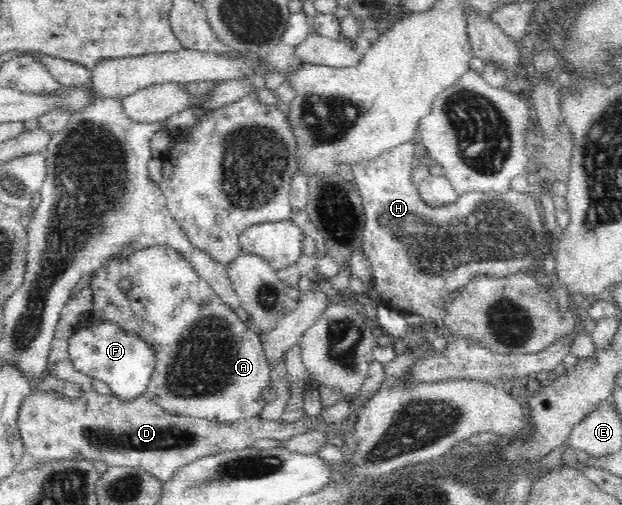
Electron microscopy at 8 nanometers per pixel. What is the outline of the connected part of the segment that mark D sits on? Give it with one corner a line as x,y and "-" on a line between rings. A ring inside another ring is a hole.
32,388
31,394
21,402
18,429
24,442
24,450
27,450
33,458
41,462
55,459
85,459
91,462
101,460
108,467
142,468
153,477
165,482
171,480
178,468
185,466
185,464
191,464
202,456
221,451
245,450
261,438
282,441
309,431
326,430
331,424
343,422
349,414
349,401
337,401
326,411
321,411
319,415
305,414
293,423
262,419
260,416
244,418
231,423
221,423
207,418
179,416
165,412
160,406
153,404
146,393
141,394
139,398
129,400
129,402
123,402
112,394
103,395
93,389
84,392
79,398
63,398
58,396
56,392
41,392

